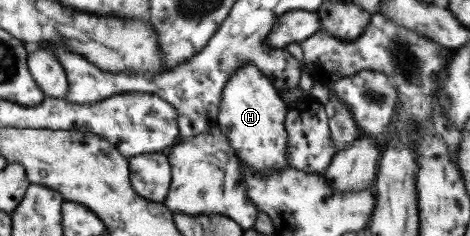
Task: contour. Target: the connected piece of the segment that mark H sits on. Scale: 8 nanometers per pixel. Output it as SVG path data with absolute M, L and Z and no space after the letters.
M251 63L233 71L221 91L221 101L217 112L215 127L227 138L235 155L252 169L252 172L266 174L286 168L286 140L284 119L287 105L282 101L267 77Z

